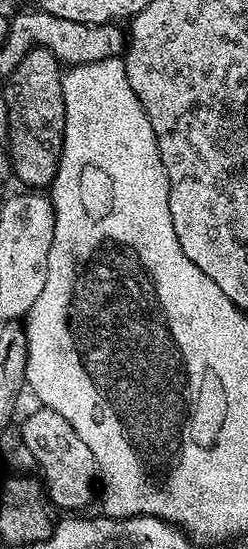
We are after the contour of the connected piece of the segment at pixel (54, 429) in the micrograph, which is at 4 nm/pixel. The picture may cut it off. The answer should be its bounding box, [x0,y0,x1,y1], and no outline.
[19,408,98,512]

